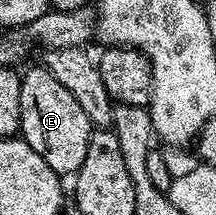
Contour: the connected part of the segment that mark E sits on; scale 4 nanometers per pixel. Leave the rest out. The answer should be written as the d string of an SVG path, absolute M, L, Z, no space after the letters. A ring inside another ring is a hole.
M37 65L21 75L19 105L20 138L31 145L31 149L35 149L57 175L68 177L76 173L83 165L83 157L87 157L87 141L95 130L79 101L71 97L71 92L44 65Z

